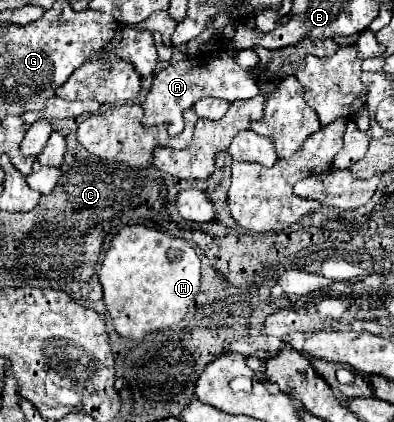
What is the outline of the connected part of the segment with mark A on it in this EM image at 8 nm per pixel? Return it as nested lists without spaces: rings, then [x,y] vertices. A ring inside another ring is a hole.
[[[227,48],[221,50],[217,56],[205,54],[191,60],[181,60],[177,64],[171,64],[155,74],[151,90],[143,102],[143,124],[145,126],[159,126],[169,124],[171,134],[179,134],[183,128],[183,110],[191,108],[199,98],[213,96],[221,100],[245,100],[257,96],[257,82],[251,78],[249,72],[245,72],[233,58],[235,50]]]

